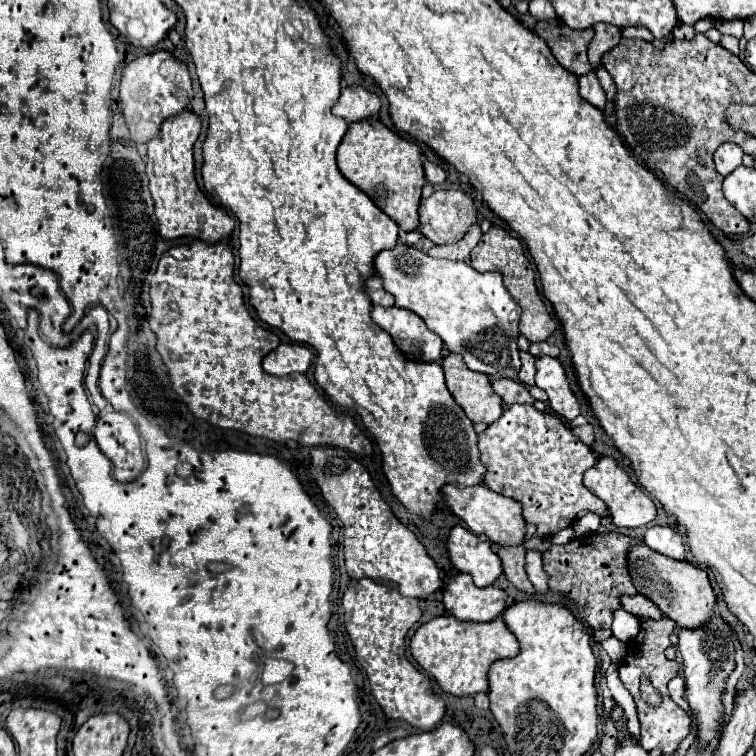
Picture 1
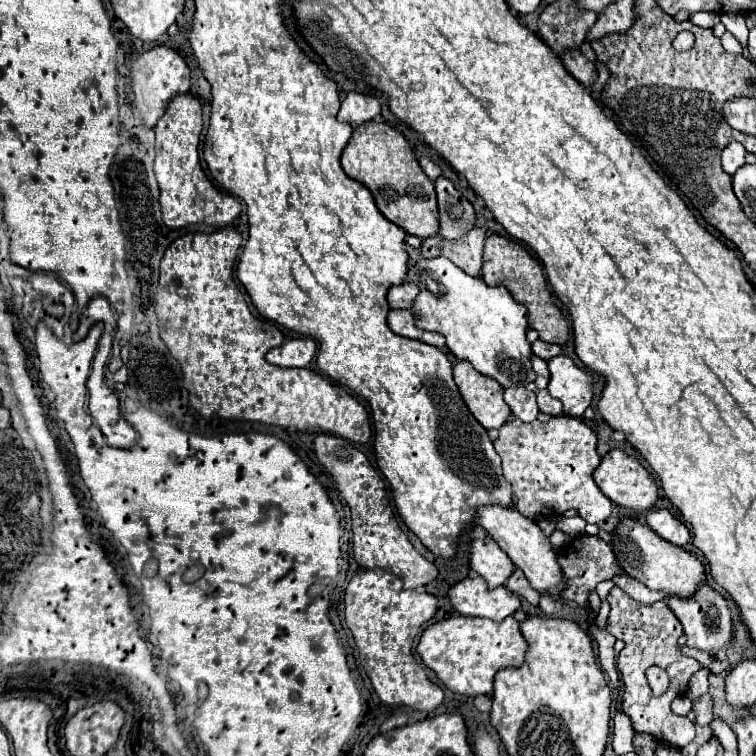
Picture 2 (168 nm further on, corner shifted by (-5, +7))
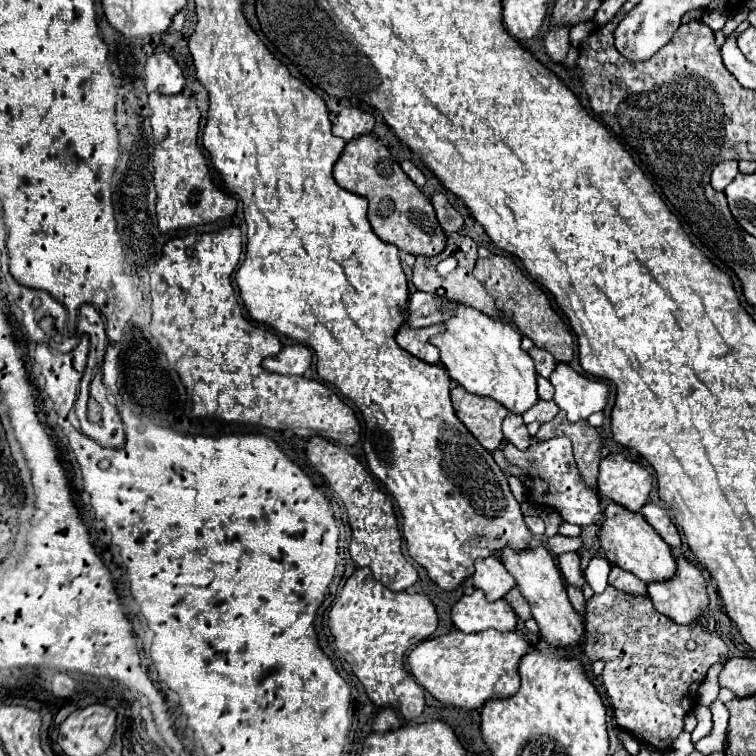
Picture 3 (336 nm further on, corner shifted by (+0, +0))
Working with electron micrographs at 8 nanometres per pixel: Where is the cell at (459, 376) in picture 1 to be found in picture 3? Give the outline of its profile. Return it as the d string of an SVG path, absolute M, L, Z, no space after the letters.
M461 386L451 390L451 400L457 418L477 438L477 442L489 452L499 450L503 442L501 424L509 412L501 404L495 404L495 400L467 394Z

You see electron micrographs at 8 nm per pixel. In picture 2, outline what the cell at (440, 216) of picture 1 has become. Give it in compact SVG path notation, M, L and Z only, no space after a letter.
M438 177L436 181L438 195L438 211L440 211L440 231L438 235L446 241L458 241L464 237L476 223L472 203L454 187L454 183L446 177Z

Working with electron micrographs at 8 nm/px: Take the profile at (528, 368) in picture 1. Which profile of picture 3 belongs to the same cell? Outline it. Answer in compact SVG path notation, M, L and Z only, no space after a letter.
M537 378L537 392L539 392L539 398L541 400L553 400L553 388L551 388L551 382L545 380L545 378Z

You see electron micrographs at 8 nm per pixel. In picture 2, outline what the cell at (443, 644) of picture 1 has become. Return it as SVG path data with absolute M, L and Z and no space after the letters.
M452 615L424 629L418 653L426 667L430 667L438 679L454 693L462 695L492 695L492 681L498 669L516 667L524 661L526 643L520 633L520 623L514 617L506 617L500 623L464 615Z

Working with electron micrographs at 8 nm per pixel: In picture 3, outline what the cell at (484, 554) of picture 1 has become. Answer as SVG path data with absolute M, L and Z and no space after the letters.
M491 556L475 560L473 584L475 588L485 592L489 602L495 602L501 600L511 588L515 588L515 578L509 576L509 572L497 556Z

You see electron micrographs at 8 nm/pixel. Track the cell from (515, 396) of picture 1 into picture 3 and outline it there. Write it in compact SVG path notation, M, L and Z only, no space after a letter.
M507 414L505 422L503 422L503 434L505 434L505 440L511 442L519 450L529 448L529 444L531 444L531 436L519 414Z

